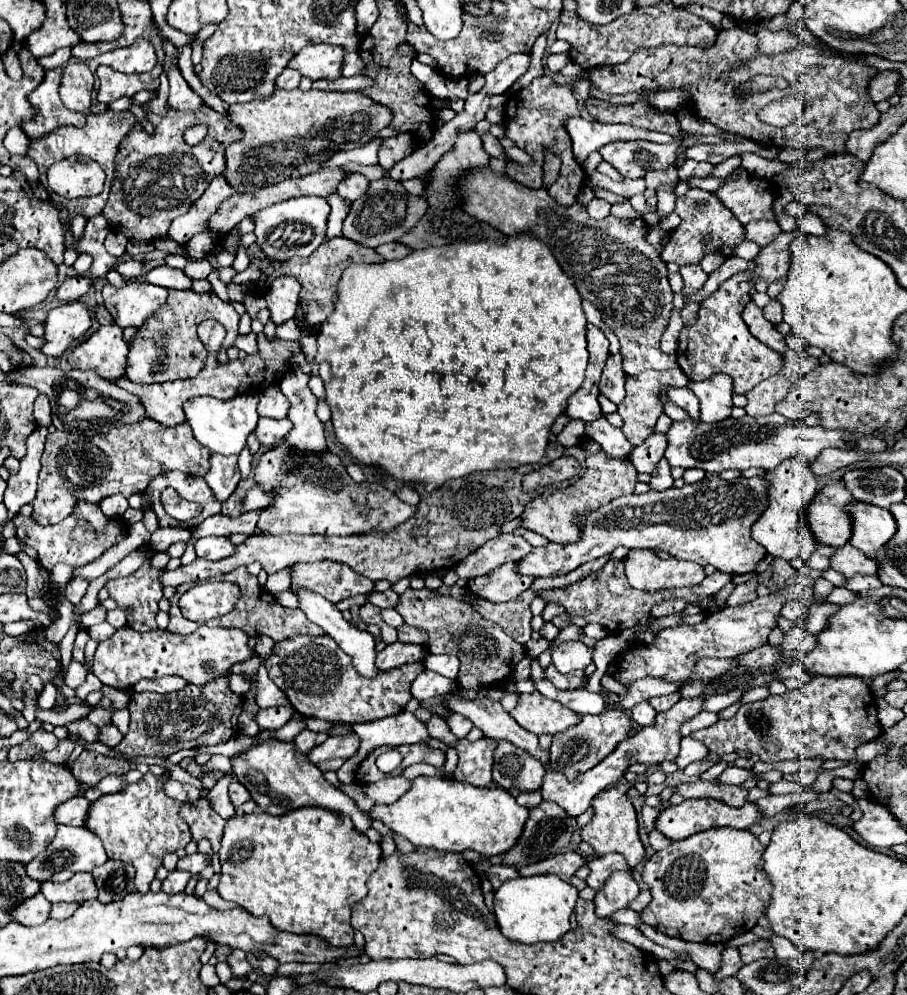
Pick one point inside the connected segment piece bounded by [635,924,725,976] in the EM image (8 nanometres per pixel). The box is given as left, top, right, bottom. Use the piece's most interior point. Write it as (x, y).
(707, 956)

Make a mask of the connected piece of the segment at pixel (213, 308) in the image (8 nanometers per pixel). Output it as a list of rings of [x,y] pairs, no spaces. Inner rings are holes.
[[[169,290],[167,302],[161,308],[157,308],[153,312],[153,316],[149,316],[145,320],[145,324],[135,332],[135,336],[131,340],[131,350],[127,356],[125,378],[129,378],[131,382],[139,382],[139,384],[153,384],[153,382],[185,378],[183,352],[185,352],[185,356],[187,356],[187,352],[189,352],[189,356],[201,356],[203,350],[201,350],[201,346],[199,346],[201,342],[197,338],[193,338],[189,344],[185,344],[187,340],[181,342],[181,336],[197,336],[195,334],[197,324],[207,318],[215,318],[227,328],[227,336],[223,340],[219,354],[217,354],[217,362],[221,362],[221,364],[229,362],[227,348],[233,346],[233,342],[237,338],[237,324],[239,324],[239,314],[235,312],[235,308],[231,304],[221,302],[215,294],[197,294],[193,290],[183,290],[183,292]],[[183,328],[193,328],[193,330],[185,332]]]

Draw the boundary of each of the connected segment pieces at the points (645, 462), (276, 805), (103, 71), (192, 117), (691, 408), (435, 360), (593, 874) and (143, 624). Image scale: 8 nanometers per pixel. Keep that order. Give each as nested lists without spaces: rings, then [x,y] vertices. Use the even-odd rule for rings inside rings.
[[[651,434],[643,444],[633,448],[629,460],[637,472],[651,474],[657,462],[663,458],[663,452],[665,452],[665,434]]]
[[[261,740],[255,746],[237,752],[231,758],[229,774],[233,774],[251,792],[251,798],[267,814],[281,816],[301,806],[321,806],[349,816],[359,832],[367,832],[367,828],[371,826],[371,818],[367,818],[367,814],[363,814],[349,796],[333,788],[317,770],[317,766],[311,764],[307,756],[301,750],[297,750],[297,746],[293,746],[293,742]]]
[[[157,60],[157,66],[145,74],[123,74],[123,72],[115,72],[107,66],[99,66],[97,78],[99,78],[101,86],[97,92],[97,100],[107,104],[107,102],[123,98],[123,96],[133,96],[141,90],[157,90],[161,72],[163,72],[161,60]]]
[[[205,104],[197,112],[179,112],[169,108],[167,114],[161,116],[149,112],[147,106],[143,106],[143,112],[153,124],[155,132],[147,134],[141,126],[141,120],[135,120],[135,126],[121,140],[115,158],[115,178],[109,200],[103,208],[103,216],[113,230],[121,230],[129,240],[151,242],[167,236],[169,222],[185,214],[189,206],[193,206],[193,202],[203,194],[211,178],[221,174],[225,168],[223,150],[229,142],[241,136],[241,130],[237,130],[227,116],[211,110]],[[195,124],[207,124],[209,134],[197,146],[189,146],[183,140],[183,130]]]
[[[667,388],[665,394],[661,396],[663,398],[663,404],[665,402],[677,402],[693,422],[699,422],[699,402],[697,402],[697,396],[691,394],[691,390],[687,388]]]
[[[523,232],[517,236],[503,236],[503,238],[495,240],[464,240],[462,242],[453,242],[447,246],[429,246],[423,250],[413,250],[409,252],[405,258],[401,260],[391,260],[391,262],[381,262],[381,264],[357,264],[357,266],[349,266],[349,270],[345,270],[345,274],[341,276],[339,284],[337,284],[337,302],[333,312],[327,316],[327,320],[321,324],[319,328],[319,336],[317,336],[317,356],[315,360],[319,362],[319,376],[323,378],[325,384],[325,392],[327,392],[327,404],[331,408],[331,422],[335,428],[335,436],[337,440],[351,452],[351,456],[367,466],[377,468],[379,472],[389,472],[389,476],[393,476],[395,480],[409,484],[413,480],[421,480],[425,482],[427,490],[435,490],[437,486],[441,486],[443,482],[451,480],[451,478],[461,478],[473,472],[481,472],[481,470],[495,470],[495,468],[519,468],[523,464],[535,464],[541,460],[541,456],[545,454],[545,446],[549,444],[549,428],[555,422],[555,418],[559,414],[563,414],[567,400],[571,394],[577,392],[577,388],[581,386],[583,378],[585,378],[585,368],[587,368],[587,340],[585,340],[585,332],[587,332],[587,320],[581,308],[581,296],[577,294],[577,288],[573,286],[573,282],[563,274],[561,266],[557,264],[557,260],[553,258],[551,250],[533,234]]]
[[[605,854],[601,858],[593,858],[587,862],[589,866],[589,876],[587,876],[587,884],[593,888],[593,890],[599,890],[605,880],[611,876],[611,872],[615,870],[629,870],[625,858],[621,858],[621,854]]]
[[[145,560],[131,576],[107,582],[107,590],[117,606],[121,610],[131,610],[127,614],[127,626],[137,632],[157,630],[155,614],[159,612],[159,600],[163,598],[163,586],[157,582],[161,574],[163,570],[151,568],[149,560]]]

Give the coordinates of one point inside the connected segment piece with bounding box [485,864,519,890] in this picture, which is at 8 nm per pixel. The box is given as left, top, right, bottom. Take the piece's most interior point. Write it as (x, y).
(497, 875)

